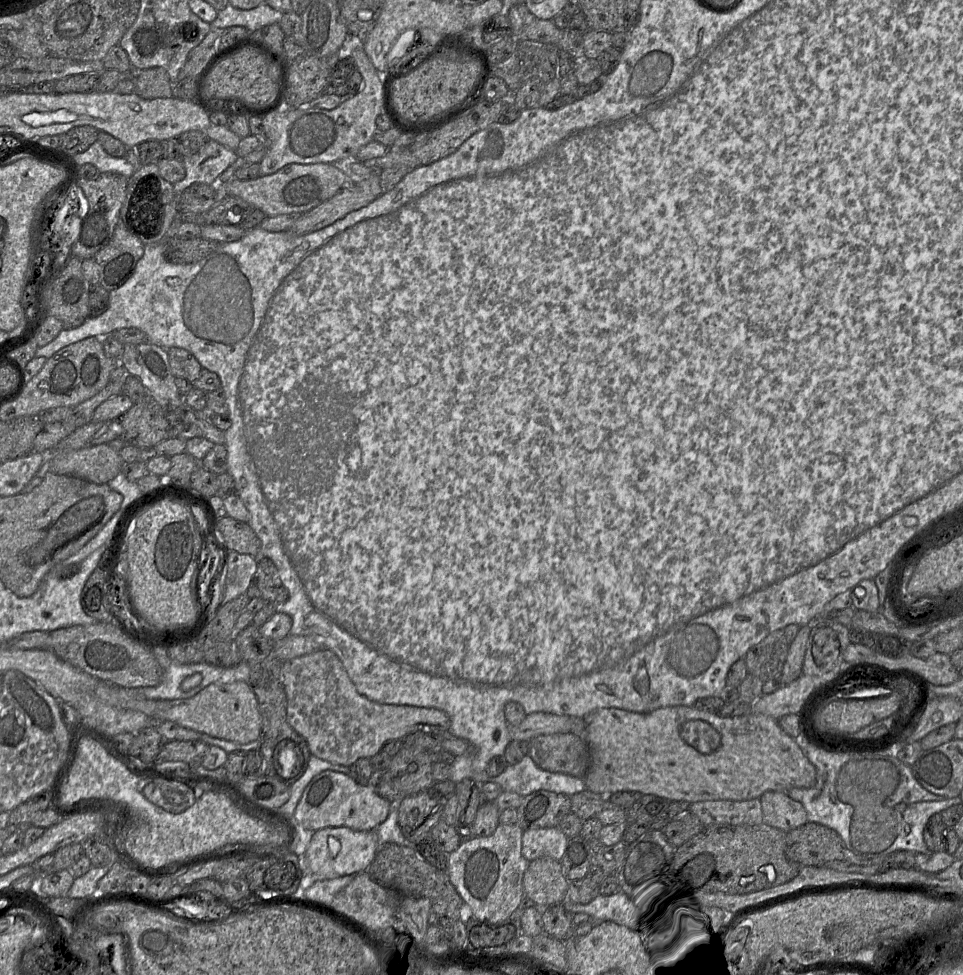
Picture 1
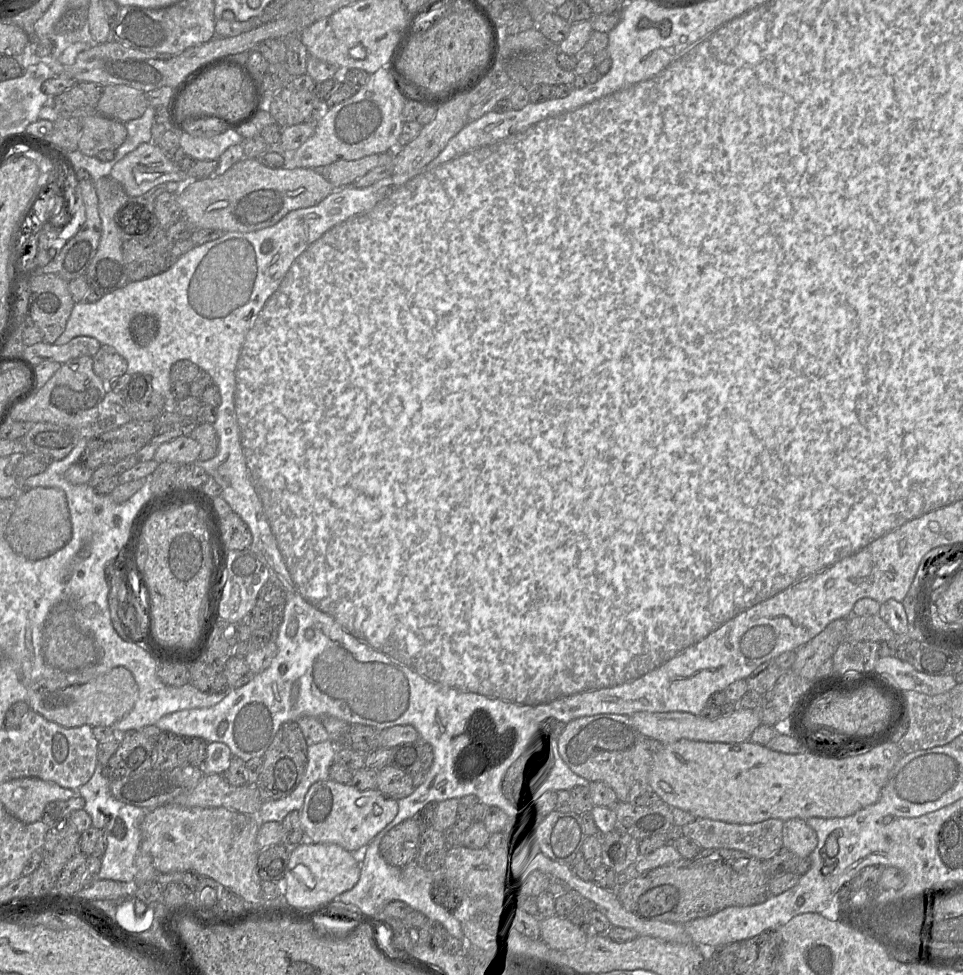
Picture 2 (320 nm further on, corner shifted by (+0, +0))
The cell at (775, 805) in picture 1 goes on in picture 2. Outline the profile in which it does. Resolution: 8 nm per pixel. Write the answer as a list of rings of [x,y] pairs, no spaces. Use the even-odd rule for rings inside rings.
[[[800,818],[784,821],[783,848],[799,858],[808,858],[817,846],[816,832]]]

